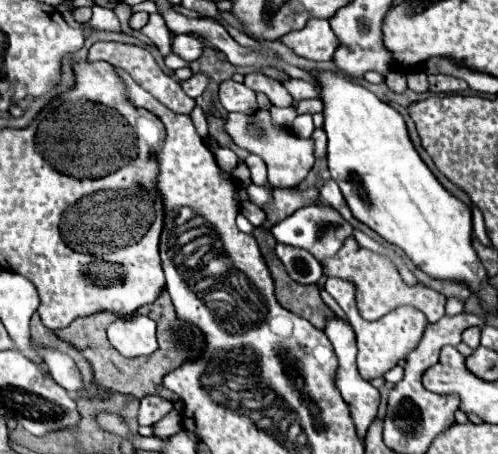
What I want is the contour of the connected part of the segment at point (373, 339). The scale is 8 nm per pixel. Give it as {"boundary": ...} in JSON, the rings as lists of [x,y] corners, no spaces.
{"boundary":[[[327,278],[325,290],[337,300],[337,304],[349,316],[349,322],[351,322],[351,326],[355,330],[358,346],[357,368],[359,368],[359,374],[363,378],[367,378],[367,380],[383,376],[387,370],[397,366],[397,362],[415,348],[417,340],[421,338],[421,334],[423,334],[423,330],[427,326],[427,318],[423,316],[423,312],[419,312],[413,306],[399,306],[399,308],[391,310],[389,314],[385,314],[381,320],[375,320],[375,322],[363,320],[359,316],[357,308],[355,308],[355,286],[351,282],[347,282],[347,280]]]}

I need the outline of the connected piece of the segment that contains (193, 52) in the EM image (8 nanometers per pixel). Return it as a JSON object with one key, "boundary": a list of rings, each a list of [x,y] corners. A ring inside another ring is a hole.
{"boundary":[[[181,34],[181,36],[175,36],[175,40],[173,40],[173,52],[179,54],[187,62],[193,62],[193,60],[201,58],[203,50],[205,50],[203,42],[197,40],[197,38],[193,38],[193,36]]]}

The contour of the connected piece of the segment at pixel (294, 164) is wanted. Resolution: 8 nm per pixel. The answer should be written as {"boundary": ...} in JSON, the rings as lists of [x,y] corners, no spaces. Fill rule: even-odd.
{"boundary":[[[257,110],[253,114],[243,112],[229,112],[225,120],[225,130],[231,136],[231,140],[239,146],[249,150],[251,154],[257,154],[263,158],[269,170],[269,184],[273,188],[295,188],[299,182],[309,174],[309,170],[315,164],[313,156],[313,140],[305,140],[295,136],[287,126],[279,126],[271,120],[269,110]],[[249,128],[257,128],[261,134],[253,136]]]}

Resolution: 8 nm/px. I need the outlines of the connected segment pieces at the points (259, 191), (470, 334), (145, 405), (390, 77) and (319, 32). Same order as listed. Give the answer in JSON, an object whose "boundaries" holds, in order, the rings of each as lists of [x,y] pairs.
{"boundaries":[[[[249,184],[249,186],[247,186],[247,192],[249,192],[249,200],[255,202],[257,206],[263,206],[263,204],[271,202],[271,188],[269,188],[269,186]]],[[[467,328],[467,330],[463,332],[463,342],[465,342],[471,350],[479,348],[479,338],[481,338],[481,328]]],[[[145,396],[141,400],[141,408],[139,408],[139,426],[153,426],[165,414],[169,414],[171,408],[173,408],[173,404],[159,396]]],[[[391,70],[387,76],[385,76],[385,84],[393,90],[393,92],[405,92],[407,88],[407,82],[405,82],[405,76],[397,70]]],[[[311,18],[307,22],[307,28],[299,32],[289,32],[287,36],[281,38],[281,42],[287,48],[291,48],[297,56],[303,56],[315,62],[333,60],[333,54],[339,48],[339,40],[331,30],[329,22],[319,18]]]]}

